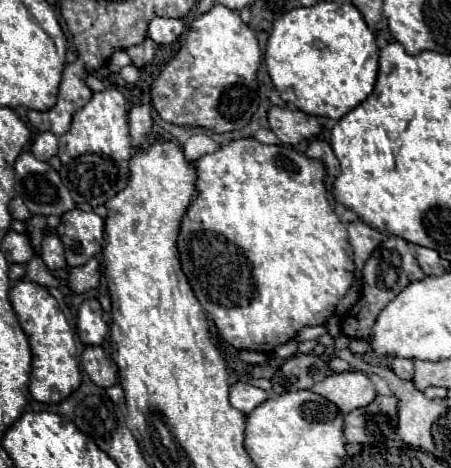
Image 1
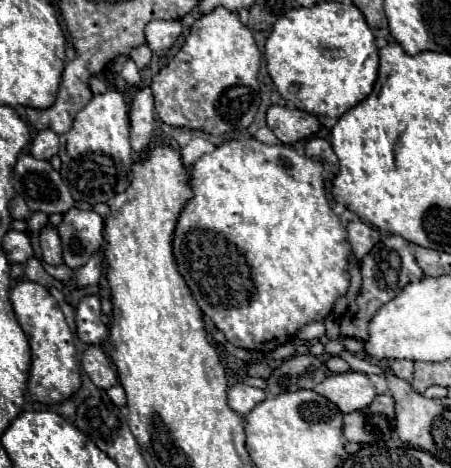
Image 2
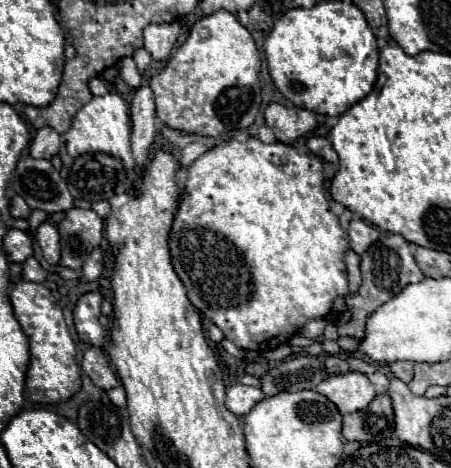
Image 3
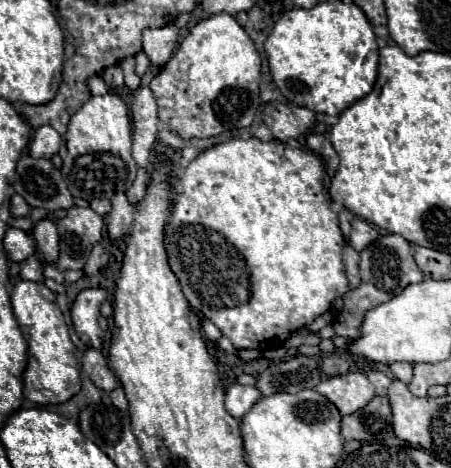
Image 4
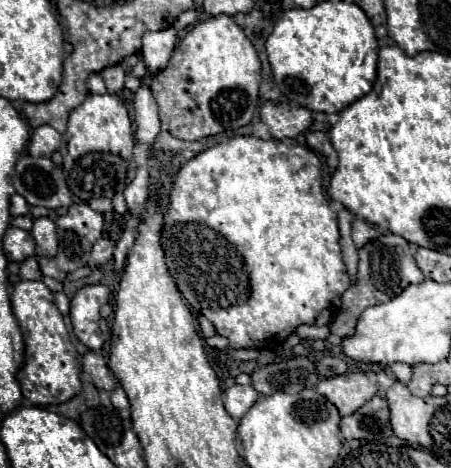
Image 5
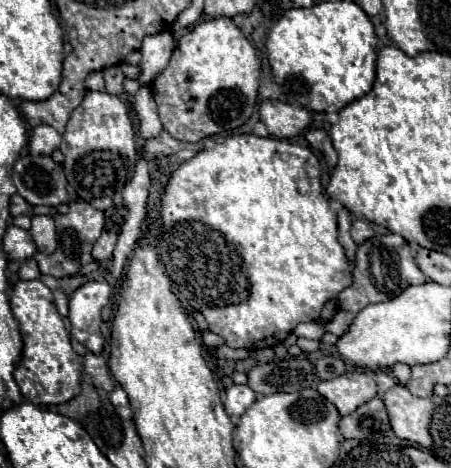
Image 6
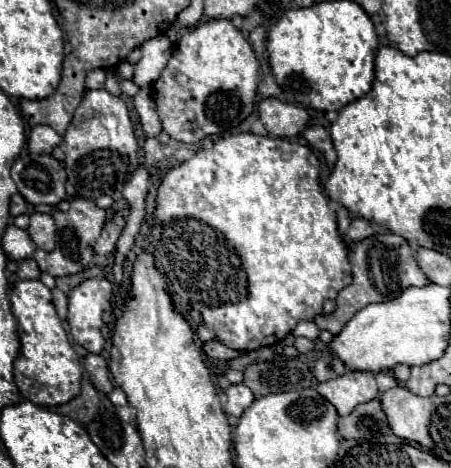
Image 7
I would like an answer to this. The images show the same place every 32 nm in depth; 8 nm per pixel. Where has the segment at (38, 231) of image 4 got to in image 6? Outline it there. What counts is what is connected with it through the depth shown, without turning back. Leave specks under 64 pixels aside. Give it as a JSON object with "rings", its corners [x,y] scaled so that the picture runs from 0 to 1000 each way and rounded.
{"rings":[[[71,462],[67,500],[98,543],[115,543],[124,534],[124,483],[115,462]]]}

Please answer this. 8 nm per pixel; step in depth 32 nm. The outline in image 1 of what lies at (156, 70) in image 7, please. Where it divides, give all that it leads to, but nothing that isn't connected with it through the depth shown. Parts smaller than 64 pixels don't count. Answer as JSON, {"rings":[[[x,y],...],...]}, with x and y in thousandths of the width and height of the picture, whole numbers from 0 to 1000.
{"rings":[[[341,38],[328,51],[328,81],[346,94],[346,98],[364,98],[364,94],[381,94],[399,73],[408,68],[408,47],[399,38]]]}

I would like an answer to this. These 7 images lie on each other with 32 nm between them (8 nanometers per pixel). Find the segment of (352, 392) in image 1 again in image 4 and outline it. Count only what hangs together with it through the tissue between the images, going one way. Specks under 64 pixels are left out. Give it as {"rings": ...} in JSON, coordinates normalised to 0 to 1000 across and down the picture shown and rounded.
{"rings":[[[794,791],[767,795],[758,803],[718,808],[701,825],[701,833],[723,846],[754,876],[758,889],[794,880],[834,846],[834,829],[816,812],[816,803]]]}

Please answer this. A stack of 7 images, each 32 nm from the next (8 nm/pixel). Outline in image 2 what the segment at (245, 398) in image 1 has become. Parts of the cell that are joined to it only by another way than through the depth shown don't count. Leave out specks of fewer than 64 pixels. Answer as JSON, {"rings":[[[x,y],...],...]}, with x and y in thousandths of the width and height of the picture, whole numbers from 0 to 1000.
{"rings":[[[537,816],[519,821],[514,829],[506,829],[506,868],[510,868],[519,880],[537,885],[537,889],[545,889],[545,885],[550,885],[572,859],[581,859],[585,850],[590,850],[585,833],[545,825],[545,821],[537,821]]]}

